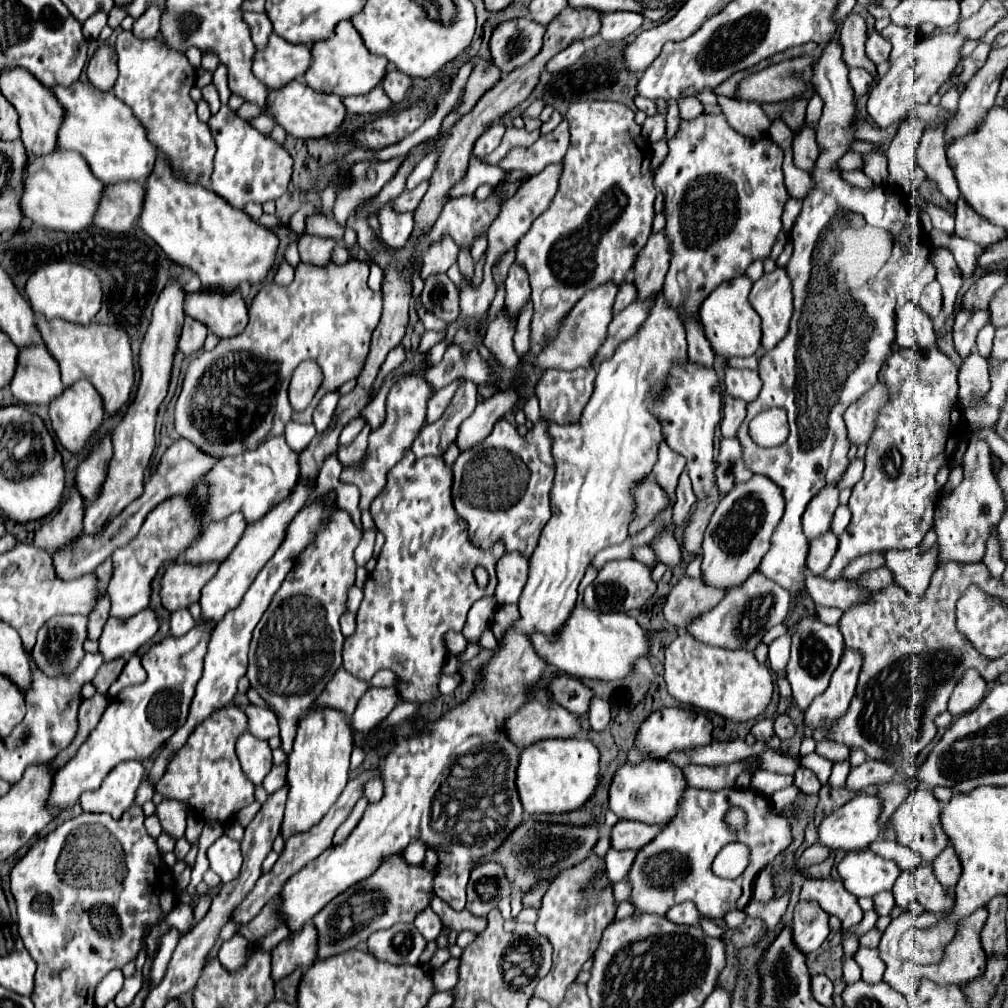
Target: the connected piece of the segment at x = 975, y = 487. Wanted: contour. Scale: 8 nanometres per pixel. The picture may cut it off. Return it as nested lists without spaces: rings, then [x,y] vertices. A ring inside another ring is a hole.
[[[974,437],[964,453],[964,479],[950,497],[940,499],[936,515],[934,515],[934,527],[938,535],[938,551],[940,551],[940,563],[952,559],[958,563],[978,563],[984,557],[984,543],[988,537],[988,531],[992,525],[996,525],[1006,509],[1006,501],[1002,495],[1000,485],[994,479],[992,473],[992,459],[990,459],[990,447],[984,439]]]

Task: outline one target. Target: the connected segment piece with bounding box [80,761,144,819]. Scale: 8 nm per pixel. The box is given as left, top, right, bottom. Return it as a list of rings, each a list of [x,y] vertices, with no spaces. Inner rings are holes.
[[[124,761],[116,765],[96,791],[80,795],[80,805],[88,813],[108,813],[114,819],[134,803],[138,785],[144,779],[144,767],[140,761]]]

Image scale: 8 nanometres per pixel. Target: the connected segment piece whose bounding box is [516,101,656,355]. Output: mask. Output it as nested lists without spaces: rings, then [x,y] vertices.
[[[576,101],[568,111],[570,149],[564,159],[560,189],[550,207],[532,223],[526,237],[516,245],[516,265],[524,267],[530,277],[534,315],[530,323],[530,351],[538,355],[556,339],[572,307],[592,289],[614,283],[620,285],[632,273],[634,263],[652,235],[656,187],[650,173],[650,143],[634,123],[634,111],[614,101]]]

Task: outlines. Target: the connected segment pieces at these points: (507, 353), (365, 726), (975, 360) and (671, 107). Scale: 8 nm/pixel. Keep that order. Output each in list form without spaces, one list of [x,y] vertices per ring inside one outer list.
[[[500,311],[484,335],[484,347],[490,349],[492,361],[502,369],[514,369],[518,367],[518,361],[520,361],[520,357],[514,353],[514,347],[512,347],[514,327],[516,323],[508,327],[508,319],[504,319],[504,311]]]
[[[368,687],[354,711],[352,727],[358,731],[370,731],[380,725],[400,703],[404,703],[404,699],[396,687]]]
[[[976,351],[964,359],[958,375],[960,391],[958,391],[958,401],[962,407],[968,407],[968,401],[974,391],[988,391],[990,389],[990,379],[988,379],[988,363],[984,357],[980,357]]]
[[[668,103],[668,115],[666,115],[666,141],[670,141],[680,127],[680,113],[676,103]]]

